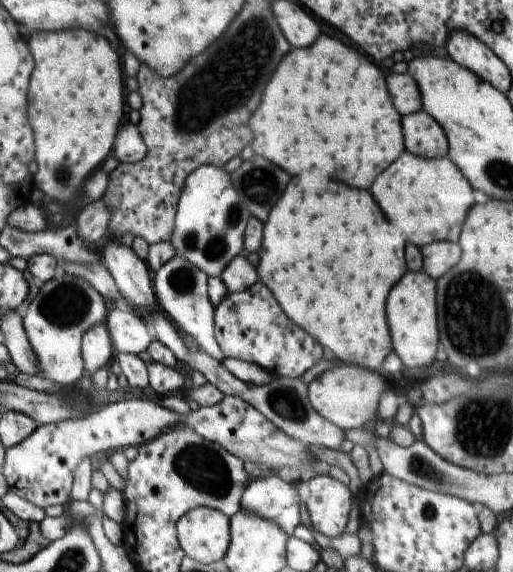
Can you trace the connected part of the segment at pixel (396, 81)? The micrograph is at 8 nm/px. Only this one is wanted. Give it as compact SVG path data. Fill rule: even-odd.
M407 72L390 75L390 91L394 91L394 103L398 103L402 118L424 109L420 87Z

